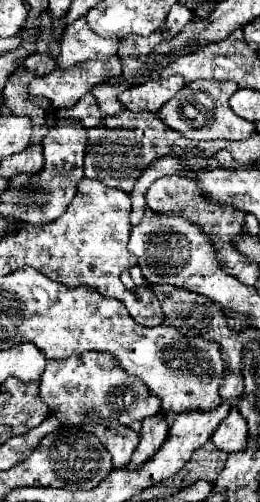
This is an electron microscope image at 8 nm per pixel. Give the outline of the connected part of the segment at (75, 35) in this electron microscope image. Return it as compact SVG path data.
M79 18L65 28L59 46L61 46L61 52L57 58L57 66L71 68L91 58L113 56L119 46L119 38L99 36L83 22L83 18Z

